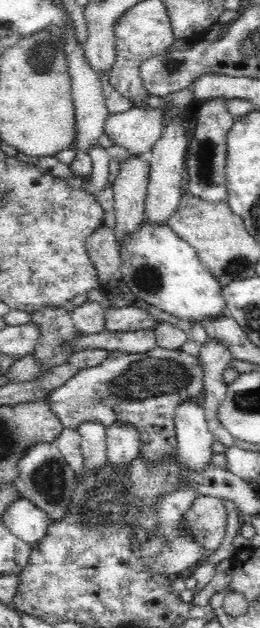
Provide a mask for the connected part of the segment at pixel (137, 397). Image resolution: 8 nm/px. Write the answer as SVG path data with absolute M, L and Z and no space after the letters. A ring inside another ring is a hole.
M159 345L150 352L129 354L111 351L109 357L94 368L79 368L63 386L59 386L50 394L50 409L59 418L64 429L79 430L84 423L99 423L106 429L112 425L131 425L137 429L140 440L140 456L143 463L158 464L159 460L167 460L176 452L177 436L174 428L176 411L186 401L199 401L204 392L204 366L198 357L184 348L168 349Z

